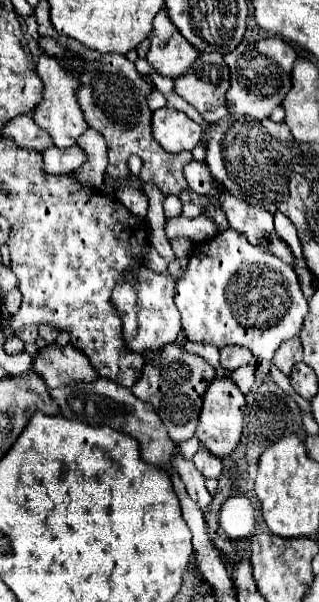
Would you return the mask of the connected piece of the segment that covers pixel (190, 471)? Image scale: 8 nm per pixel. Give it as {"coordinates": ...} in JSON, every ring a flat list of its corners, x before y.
{"coordinates":[[179,449,171,457,171,463,173,463,173,469,179,473,179,477,183,479,183,483,185,483,187,493,191,495,191,499,197,501,197,505,201,507,203,513,207,513,207,507,211,503,211,493,205,487,205,477,197,471,197,467,193,465,191,459,183,457,183,453]]}

